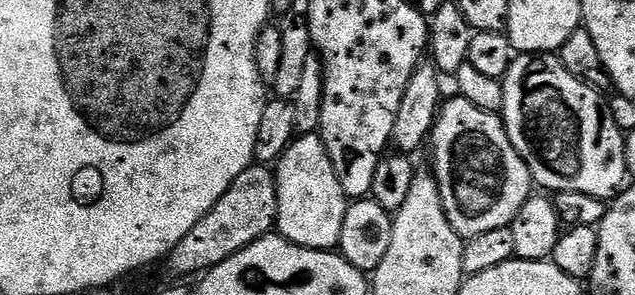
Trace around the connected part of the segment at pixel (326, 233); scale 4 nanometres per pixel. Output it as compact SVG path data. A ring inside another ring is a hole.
M320 133L294 137L293 143L275 163L277 180L276 229L287 240L312 250L333 250L341 241L343 216L350 199L346 198L335 176L331 156L323 144Z

